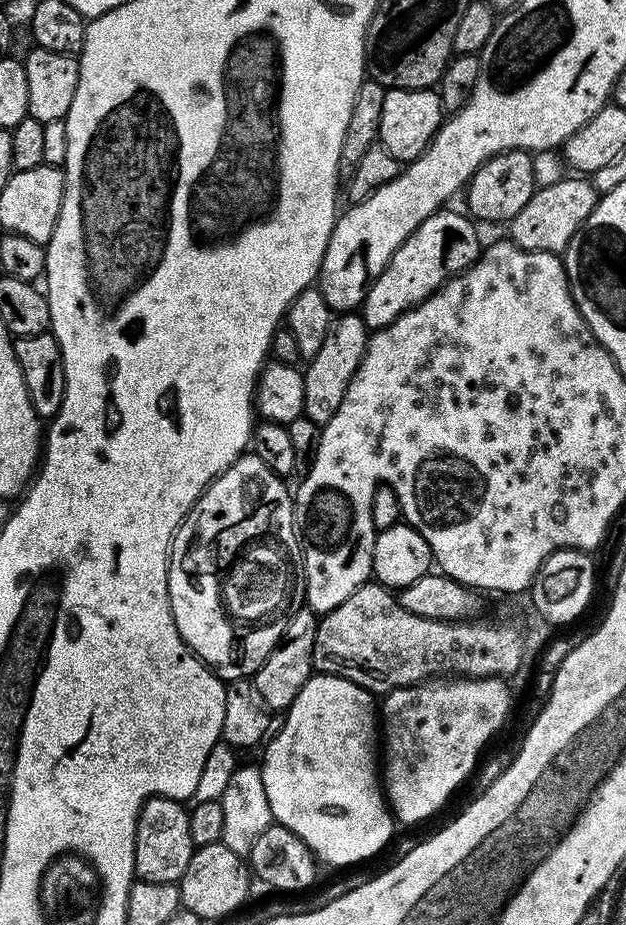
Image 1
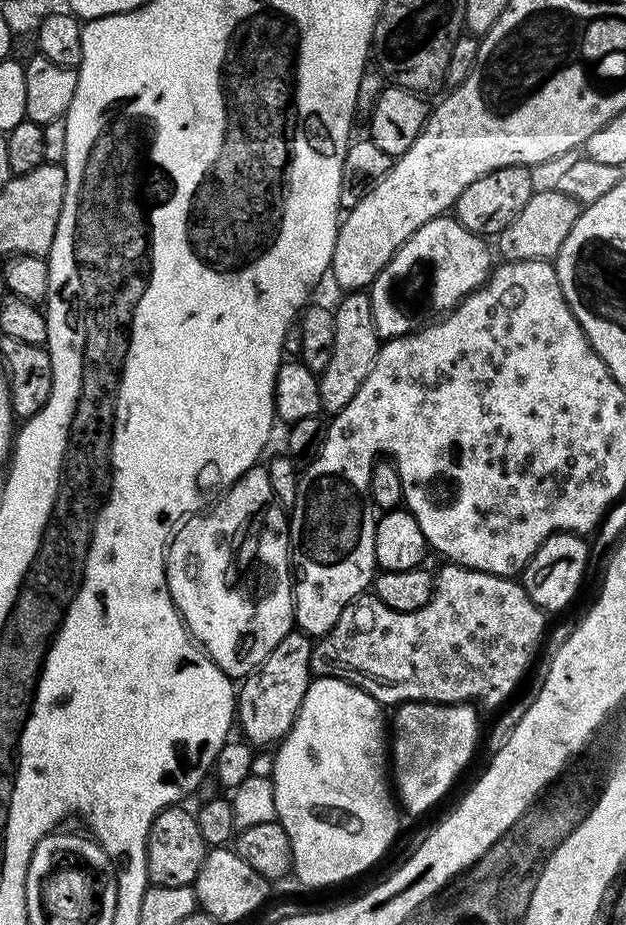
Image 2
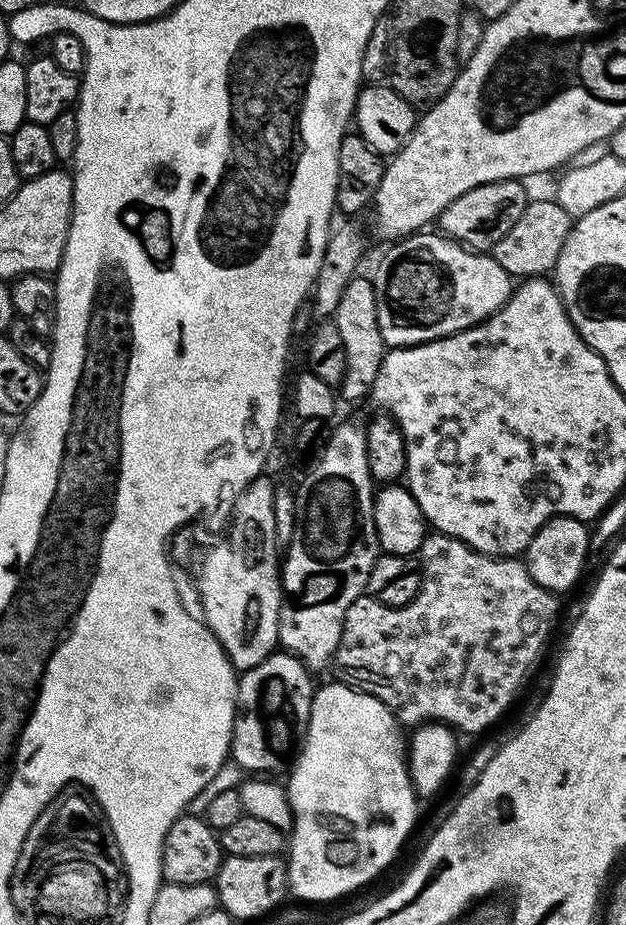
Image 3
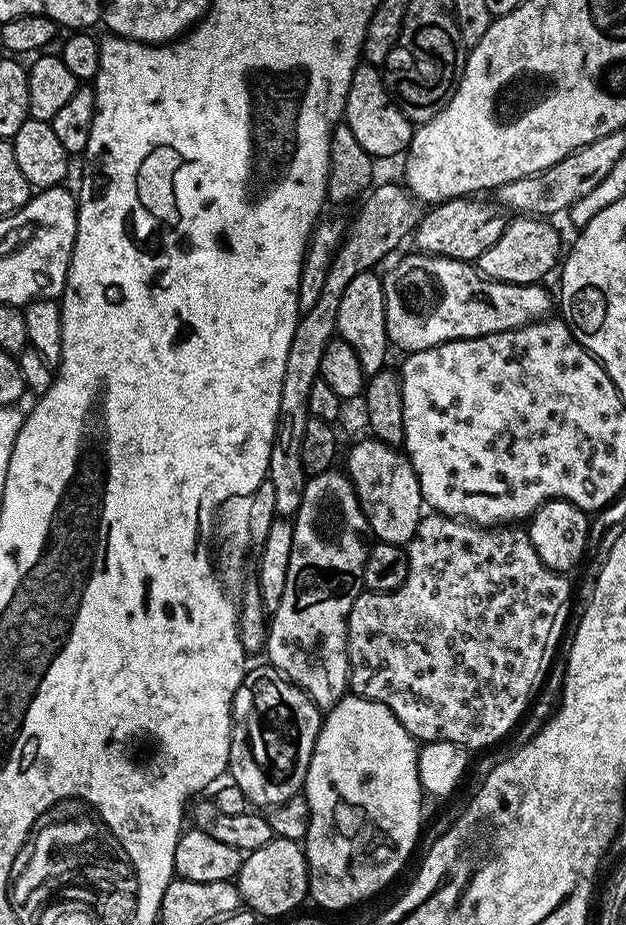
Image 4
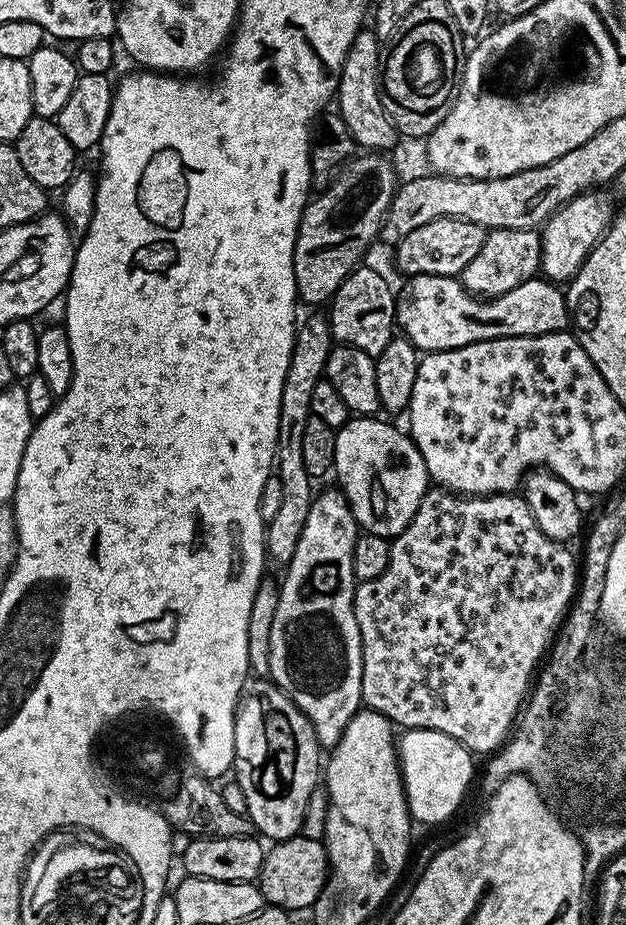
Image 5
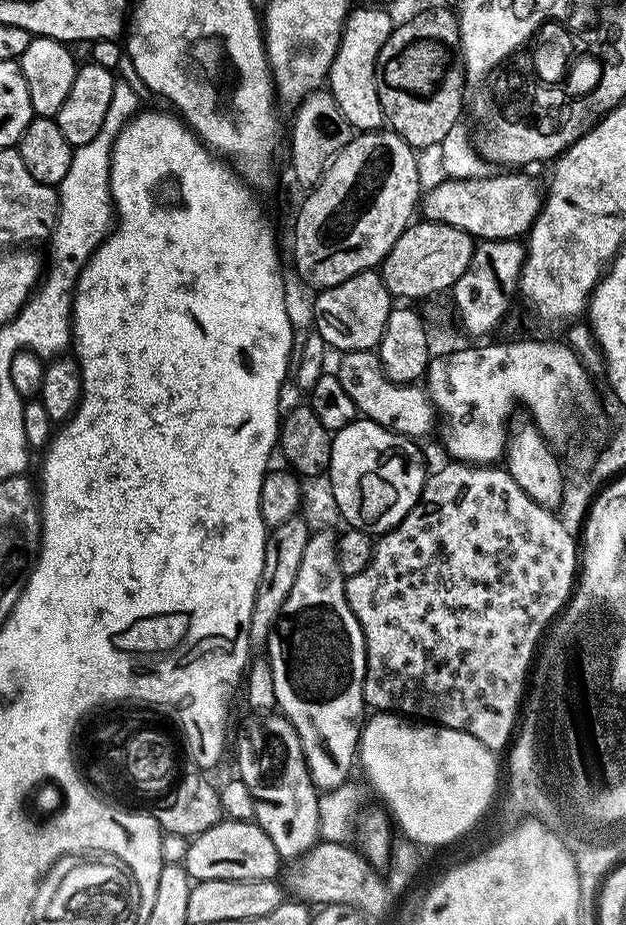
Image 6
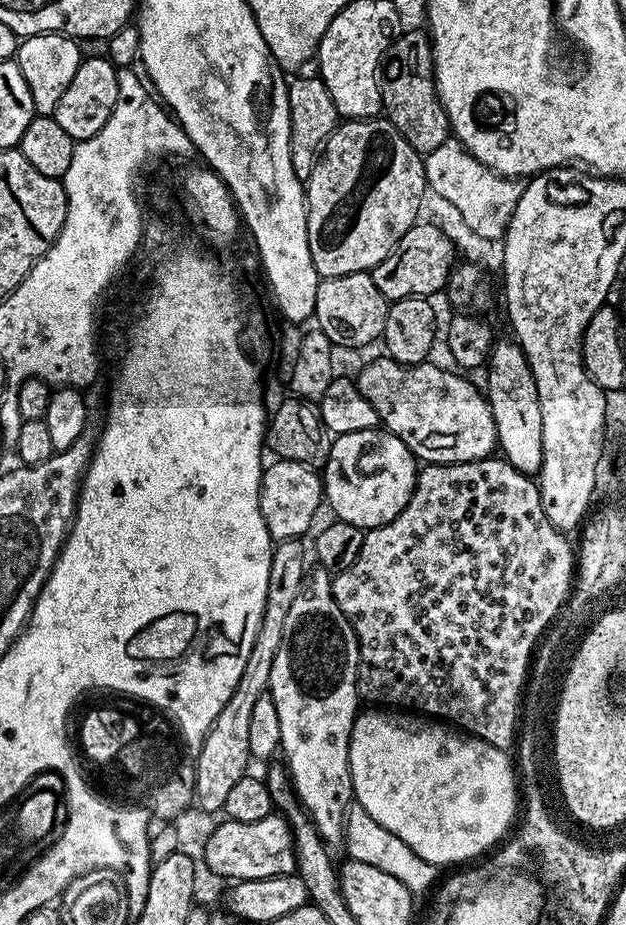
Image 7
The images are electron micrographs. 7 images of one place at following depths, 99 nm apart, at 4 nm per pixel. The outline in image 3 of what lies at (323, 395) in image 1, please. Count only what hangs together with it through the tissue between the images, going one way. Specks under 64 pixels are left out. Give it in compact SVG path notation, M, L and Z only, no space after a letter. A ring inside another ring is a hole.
M367 275L353 276L346 290L342 290L342 298L338 298L334 323L338 334L342 334L342 342L346 346L346 374L338 386L339 399L367 401L372 395L374 378L378 378L378 366L382 366L382 358L386 351L382 330L378 330L376 291Z

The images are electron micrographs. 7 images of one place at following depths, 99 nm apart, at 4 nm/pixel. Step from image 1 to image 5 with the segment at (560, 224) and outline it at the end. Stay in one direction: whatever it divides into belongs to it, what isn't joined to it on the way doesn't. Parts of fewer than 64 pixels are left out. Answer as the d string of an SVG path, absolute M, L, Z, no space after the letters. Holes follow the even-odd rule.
M494 228L485 235L482 250L474 254L470 266L466 266L458 277L464 289L473 296L491 298L501 296L522 282L533 279L540 272L542 242L540 232L535 228Z

